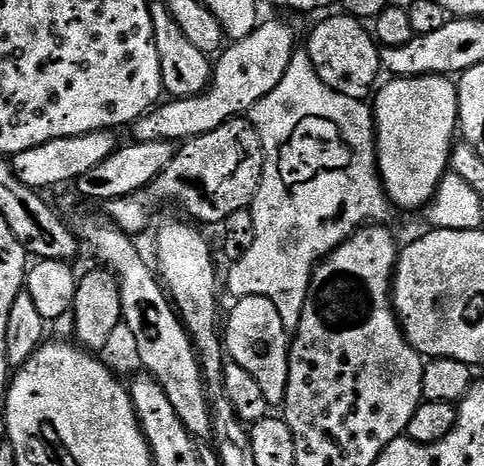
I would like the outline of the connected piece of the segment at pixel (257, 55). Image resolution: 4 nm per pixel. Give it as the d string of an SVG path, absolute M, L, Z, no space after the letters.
M262 21L251 36L236 39L229 45L220 51L211 70L211 81L204 92L194 94L192 98L162 101L132 123L132 137L138 142L181 144L219 128L232 118L248 115L253 106L271 93L279 80L283 80L293 55L299 50L297 34L285 22Z

